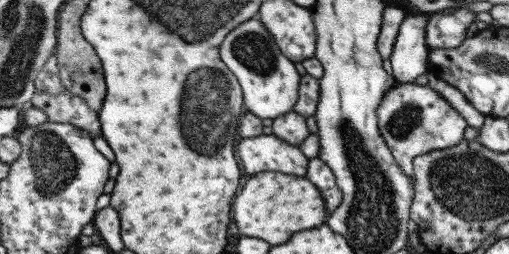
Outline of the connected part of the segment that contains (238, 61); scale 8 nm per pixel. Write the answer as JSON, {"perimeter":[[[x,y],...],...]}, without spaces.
{"perimeter":[[[249,19],[243,25],[235,27],[231,31],[221,49],[219,55],[223,63],[233,71],[237,77],[241,89],[243,89],[243,101],[249,113],[253,113],[261,119],[275,119],[293,110],[299,98],[300,79],[299,71],[287,57],[283,57],[277,43],[271,33],[261,25],[259,19]]]}

